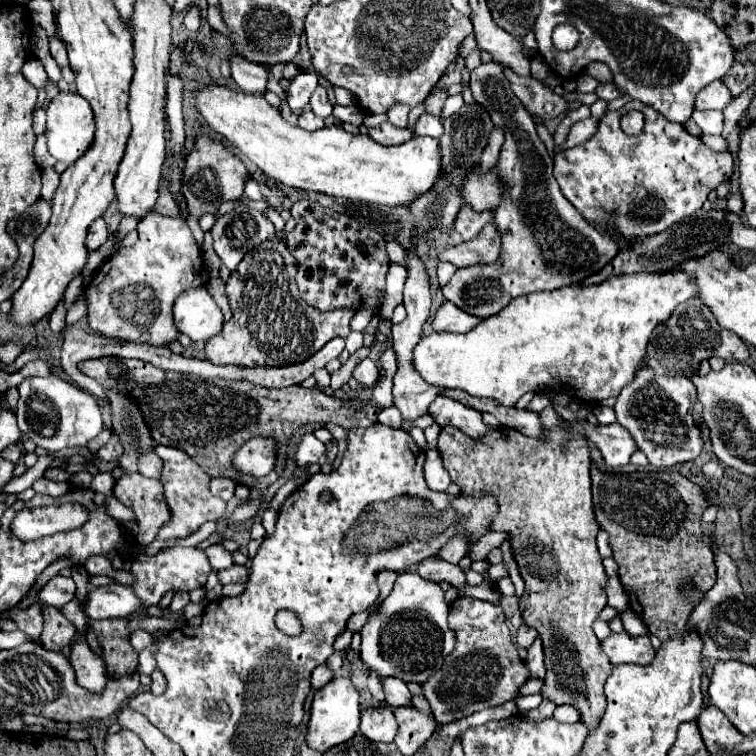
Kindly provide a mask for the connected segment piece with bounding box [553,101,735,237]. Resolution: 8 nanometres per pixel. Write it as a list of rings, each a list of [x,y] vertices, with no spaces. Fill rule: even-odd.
[[[629,101],[621,109],[609,111],[599,121],[599,129],[589,141],[559,151],[555,155],[553,175],[561,187],[561,193],[571,201],[575,209],[579,209],[579,213],[585,219],[603,219],[603,211],[619,211],[619,231],[623,231],[623,235],[631,237],[655,235],[701,209],[709,193],[715,191],[723,181],[729,181],[731,175],[735,173],[735,161],[729,151],[713,153],[711,149],[707,149],[705,143],[695,143],[695,137],[689,135],[683,125],[669,121],[659,111],[639,101]],[[621,109],[627,111],[635,109],[645,115],[645,127],[639,135],[625,135],[621,131],[619,127],[619,119],[623,113]]]

